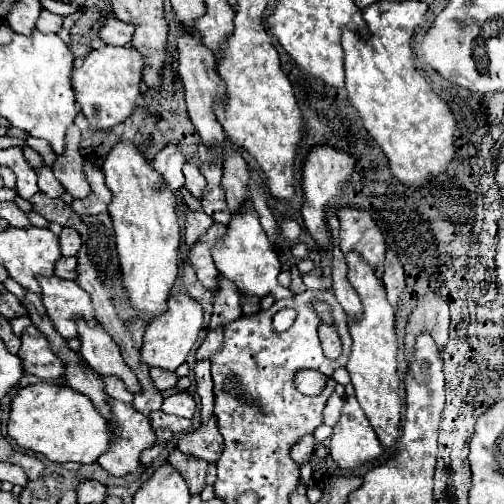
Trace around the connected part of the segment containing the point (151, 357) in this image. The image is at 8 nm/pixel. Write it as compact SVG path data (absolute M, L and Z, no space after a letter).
M188 294L172 296L168 300L166 314L154 318L154 322L150 322L146 326L140 362L144 362L146 366L156 366L156 368L174 372L180 364L186 362L186 356L188 356L188 352L192 350L192 346L198 338L198 332L200 332L200 326L202 326L202 316L204 316L202 306L196 300L192 300Z

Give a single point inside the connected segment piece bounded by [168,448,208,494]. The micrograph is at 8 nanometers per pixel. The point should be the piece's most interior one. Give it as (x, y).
(193, 470)

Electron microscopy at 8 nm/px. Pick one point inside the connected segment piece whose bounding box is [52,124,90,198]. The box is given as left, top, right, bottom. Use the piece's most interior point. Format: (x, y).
(67, 167)

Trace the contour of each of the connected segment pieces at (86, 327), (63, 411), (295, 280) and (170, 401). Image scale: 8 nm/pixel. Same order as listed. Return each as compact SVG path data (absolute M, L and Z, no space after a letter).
M74 318L78 326L78 340L82 342L80 354L88 362L88 366L102 376L120 376L130 392L140 390L138 380L132 370L128 370L126 362L120 356L120 346L112 340L112 336L98 322L90 326L84 318Z
M46 382L18 388L10 404L8 436L20 448L42 454L58 464L92 464L96 458L100 458L100 454L108 450L110 444L108 422L94 410L92 402L84 394L74 392L68 386Z
M293 265L291 267L291 278L292 278L291 280L292 282L289 289L292 290L292 292L294 292L295 294L300 294L307 289L307 287L302 281L302 277L297 268L297 265Z
M178 392L170 398L166 398L162 404L162 410L166 414L174 414L174 416L182 416L182 418L192 418L194 408L196 408L196 402L190 392Z

